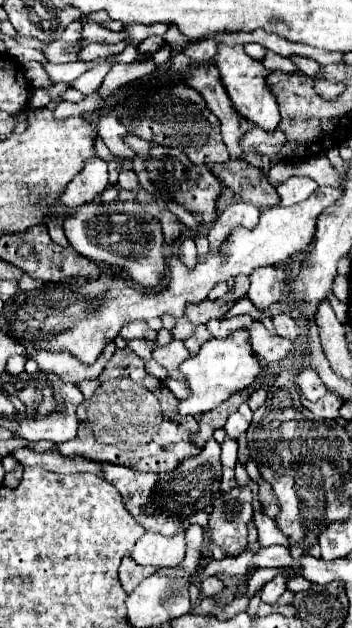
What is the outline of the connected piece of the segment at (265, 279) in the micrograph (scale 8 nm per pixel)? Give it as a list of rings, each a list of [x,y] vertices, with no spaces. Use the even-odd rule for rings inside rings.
[[[268,266],[268,268],[254,270],[250,274],[248,298],[254,302],[254,306],[264,310],[270,304],[282,300],[284,282],[286,282],[284,266]]]

